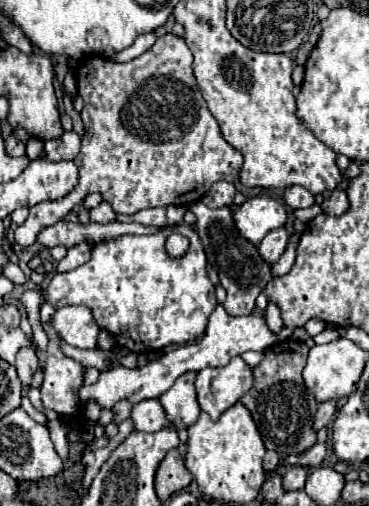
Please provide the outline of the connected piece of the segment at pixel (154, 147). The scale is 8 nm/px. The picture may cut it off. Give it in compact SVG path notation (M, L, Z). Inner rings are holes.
M174 33L160 35L158 41L140 57L116 63L112 59L100 55L82 57L76 69L76 85L78 95L84 99L82 123L84 137L82 149L74 159L80 171L80 183L64 195L62 199L44 201L30 207L30 215L26 223L16 229L16 245L30 247L36 243L36 237L48 225L62 221L76 205L80 205L86 195L100 193L106 203L112 205L116 213L132 215L150 207L168 207L168 205L192 205L202 199L202 195L216 181L238 181L238 171L242 165L242 155L234 151L220 135L218 121L208 111L206 101L196 85L194 69L192 69L192 53L182 37Z

